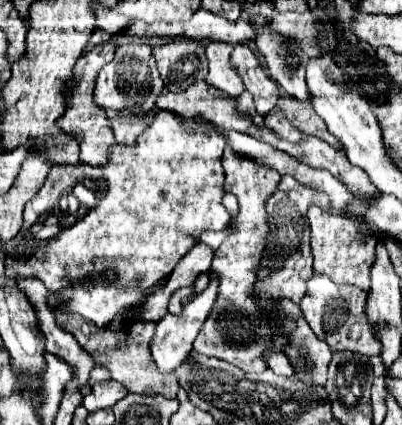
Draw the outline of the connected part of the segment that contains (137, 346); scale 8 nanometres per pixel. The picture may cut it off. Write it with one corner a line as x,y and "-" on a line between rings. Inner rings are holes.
59,308
55,318
59,318
59,326
63,326
63,330
71,332
75,336
75,340
83,346
83,350
87,350
93,358
95,364
103,366
109,370
111,378
121,382
127,390
131,392
137,392
137,394
161,394
165,398
177,398
177,390
179,390
179,384
177,384
177,378
173,372
167,372
167,374
161,374
151,358
151,352
149,352
149,342
151,342
151,336
155,332
155,324
153,322
147,322
147,324
137,324
137,332
143,332
145,334
137,334
137,332
125,332
125,330
109,330
109,328
97,328
95,324
87,322
85,318
81,318
79,314
67,310
67,308

